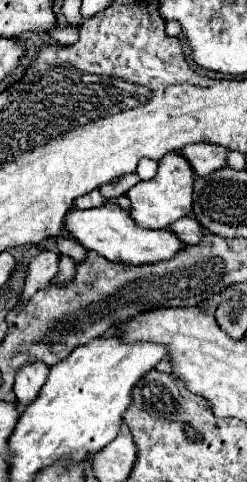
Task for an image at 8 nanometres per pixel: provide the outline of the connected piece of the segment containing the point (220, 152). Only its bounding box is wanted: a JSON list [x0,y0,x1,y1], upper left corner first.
[181,142,227,176]

